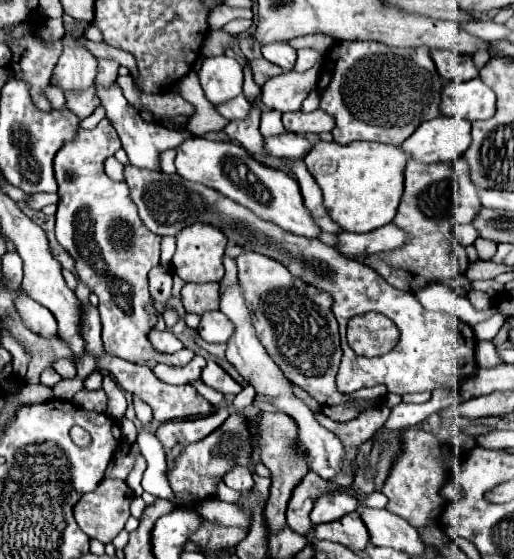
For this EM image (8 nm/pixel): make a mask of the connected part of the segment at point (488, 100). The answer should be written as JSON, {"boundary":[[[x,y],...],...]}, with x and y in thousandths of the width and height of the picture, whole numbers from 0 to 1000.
{"boundary":[[[936,140],[893,150],[874,147],[858,165],[854,197],[862,208],[905,211],[912,218],[947,215],[963,204],[963,168]]]}

